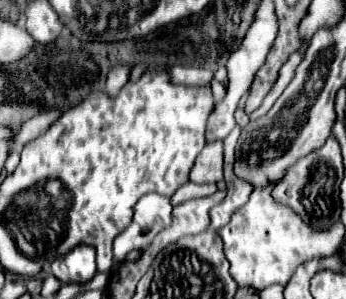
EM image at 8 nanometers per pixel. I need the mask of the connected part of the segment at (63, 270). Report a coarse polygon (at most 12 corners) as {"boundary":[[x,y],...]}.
{"boundary":[[73,247],[53,265],[61,283],[95,275],[95,249]]}

